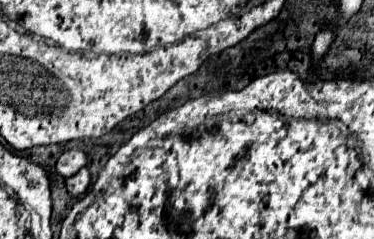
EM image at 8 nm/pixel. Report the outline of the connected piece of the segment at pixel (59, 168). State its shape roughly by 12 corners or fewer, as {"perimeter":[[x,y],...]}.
{"perimeter":[[81,149],[63,151],[55,171],[71,177],[85,165],[87,155]]}

